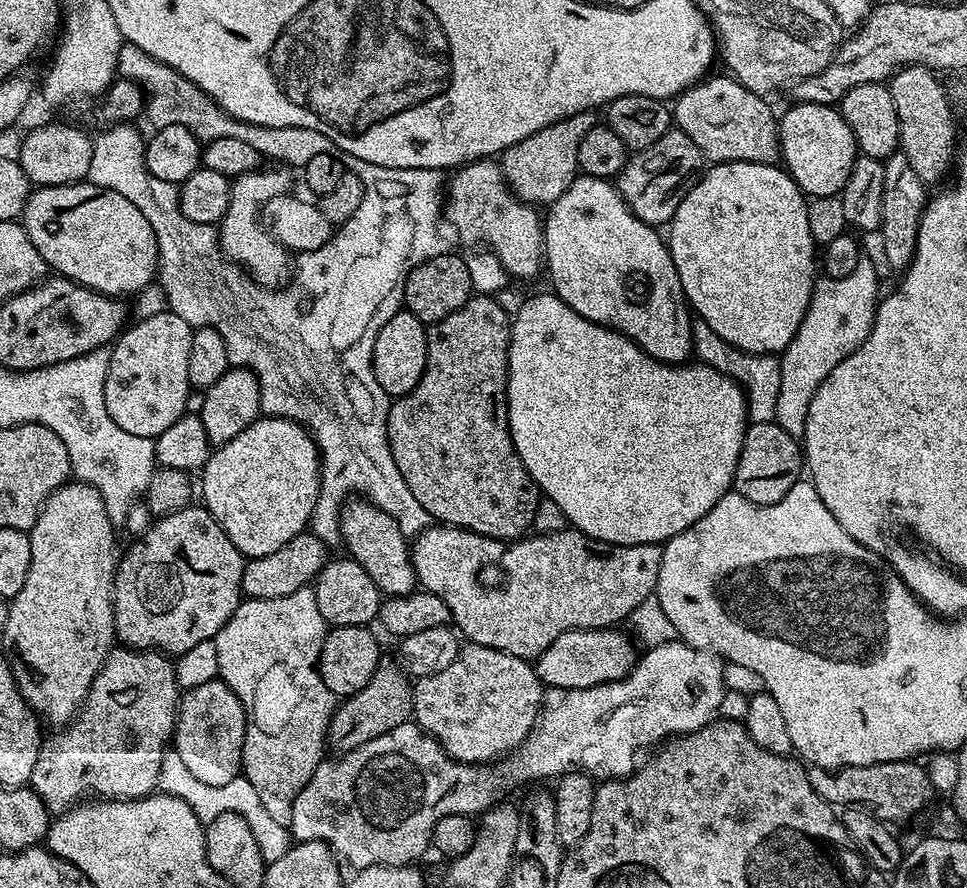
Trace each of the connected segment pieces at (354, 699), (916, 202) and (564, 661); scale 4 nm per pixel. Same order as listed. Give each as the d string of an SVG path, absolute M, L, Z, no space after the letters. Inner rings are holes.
M381 655L370 682L366 682L366 686L362 686L362 690L347 697L332 713L326 741L329 749L337 748L335 751L340 754L349 752L390 730L394 730L394 726L402 726L413 719L413 681L403 663L395 655L392 656Z
M895 151L884 161L884 177L882 178L882 222L878 229L880 248L884 251L884 260L892 268L907 269L916 253L918 226L924 213L926 203L926 185L918 174L914 174L914 166L910 166L910 158L902 151Z
M575 628L558 634L558 638L554 638L550 646L546 646L544 653L536 657L534 661L536 676L541 684L548 688L589 688L599 684L609 684L611 680L620 680L632 669L638 659L638 652L632 649L633 641L625 636L616 628Z

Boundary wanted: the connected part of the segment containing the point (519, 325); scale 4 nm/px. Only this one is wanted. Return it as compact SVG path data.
M547 295L530 297L512 320L512 341L508 347L508 429L514 446L537 488L547 499L549 496L556 503L557 510L577 532L585 532L591 540L609 546L663 545L682 530L694 526L694 522L701 520L733 487L738 454L742 454L744 430L750 423L744 389L729 376L699 362L692 362L693 364L689 363L687 366L662 364L642 351L627 336L603 324L582 318L582 314L562 302L559 296Z

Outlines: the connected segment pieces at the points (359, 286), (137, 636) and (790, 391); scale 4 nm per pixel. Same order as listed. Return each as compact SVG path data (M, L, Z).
M116 122L108 126L108 129L100 137L97 135L93 139L92 157L90 158L90 170L87 179L106 190L114 190L118 194L122 194L122 198L130 198L130 202L134 202L134 206L138 206L138 210L142 210L142 214L146 214L146 222L150 222L150 226L156 235L156 245L160 255L158 280L159 283L164 283L164 296L168 299L167 307L170 311L181 316L187 324L207 326L218 330L218 334L222 334L222 338L226 342L229 365L246 366L258 378L260 383L260 410L263 415L281 416L287 420L294 420L297 424L303 424L308 429L309 436L312 437L316 449L320 452L320 497L316 500L316 505L312 511L311 531L315 532L318 539L325 542L339 541L341 539L340 517L342 507L353 495L351 492L355 488L360 491L357 493L363 499L369 500L372 504L377 504L382 510L386 510L386 514L397 517L405 533L415 534L424 531L430 524L429 514L422 506L422 502L418 502L418 498L414 498L414 494L410 494L410 486L406 486L406 478L402 478L402 474L394 462L394 454L388 445L390 398L382 390L382 386L378 386L378 378L374 378L372 373L372 351L374 350L374 342L378 338L378 330L382 330L382 326L386 326L386 322L390 322L390 318L394 318L394 314L401 311L404 303L404 283L410 274L410 270L441 251L440 220L442 224L442 193L446 188L445 173L435 168L387 168L386 166L374 166L370 162L352 160L351 171L356 173L364 187L362 206L358 206L358 210L354 210L354 214L347 222L339 225L338 231L326 246L318 246L318 250L301 252L295 257L294 267L291 269L290 279L287 283L283 286L265 286L257 284L245 269L225 257L220 250L220 237L213 225L190 222L190 218L186 218L186 214L182 214L177 185L162 182L162 178L154 178L154 174L150 174L150 170L144 165L145 137L143 135L140 137L132 127L133 125L128 122Z
M189 506L181 512L175 512L169 516L161 516L149 527L143 536L133 539L133 544L128 549L123 549L116 565L116 577L112 583L112 609L114 610L114 626L116 627L116 640L121 645L129 648L142 648L145 650L159 650L165 654L179 654L190 650L190 646L198 646L198 642L215 640L216 635L226 626L226 622L234 614L234 610L242 603L242 570L244 569L246 558L230 542L228 535L222 530L222 526L203 506Z
M861 258L850 274L821 279L813 287L812 300L808 304L806 314L802 318L794 338L779 357L782 386L778 386L778 410L775 423L780 424L782 430L786 430L786 434L797 438L803 437L806 430L808 407L818 386L830 374L830 370L834 370L834 366L838 366L838 362L842 362L842 358L846 358L855 348L862 346L862 342L866 342L866 338L872 333L872 324L876 321L878 307L876 291L879 288L880 284L876 281L876 268L868 261L868 258Z

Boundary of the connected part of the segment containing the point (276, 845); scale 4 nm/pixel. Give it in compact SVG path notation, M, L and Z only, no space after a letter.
M169 750L164 753L162 758L162 770L158 770L156 786L165 796L182 798L182 802L186 802L186 806L190 806L190 810L194 810L200 823L205 826L214 822L220 814L229 812L241 815L249 823L250 830L254 832L254 838L261 847L265 865L278 862L278 858L282 858L294 843L289 829L266 811L266 806L262 806L262 798L258 798L258 790L254 790L254 786L250 786L250 782L243 774L230 778L230 782L225 784L210 786L210 782L198 782L198 778L194 778L194 774L190 774L190 770L186 770L186 764L182 762L182 758L178 758L176 751Z

